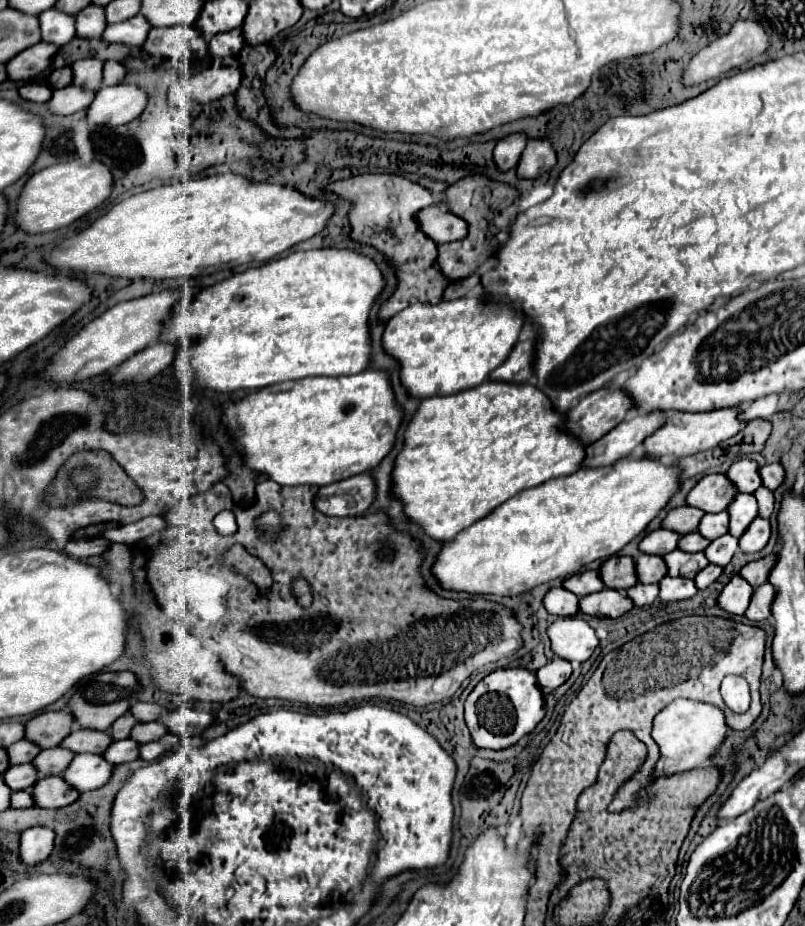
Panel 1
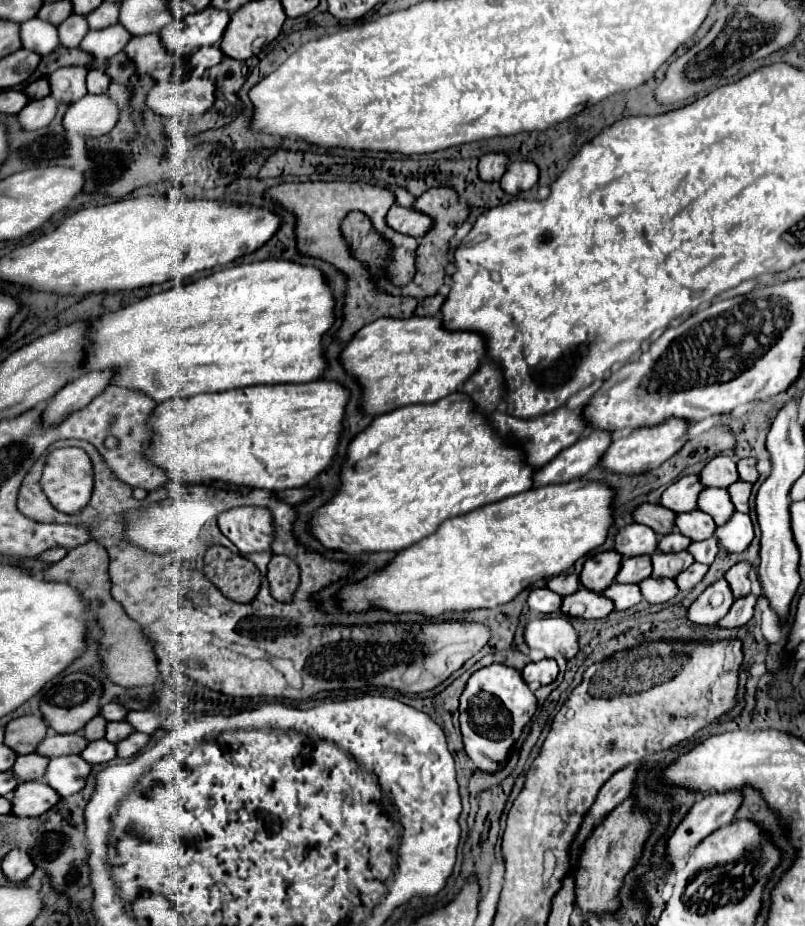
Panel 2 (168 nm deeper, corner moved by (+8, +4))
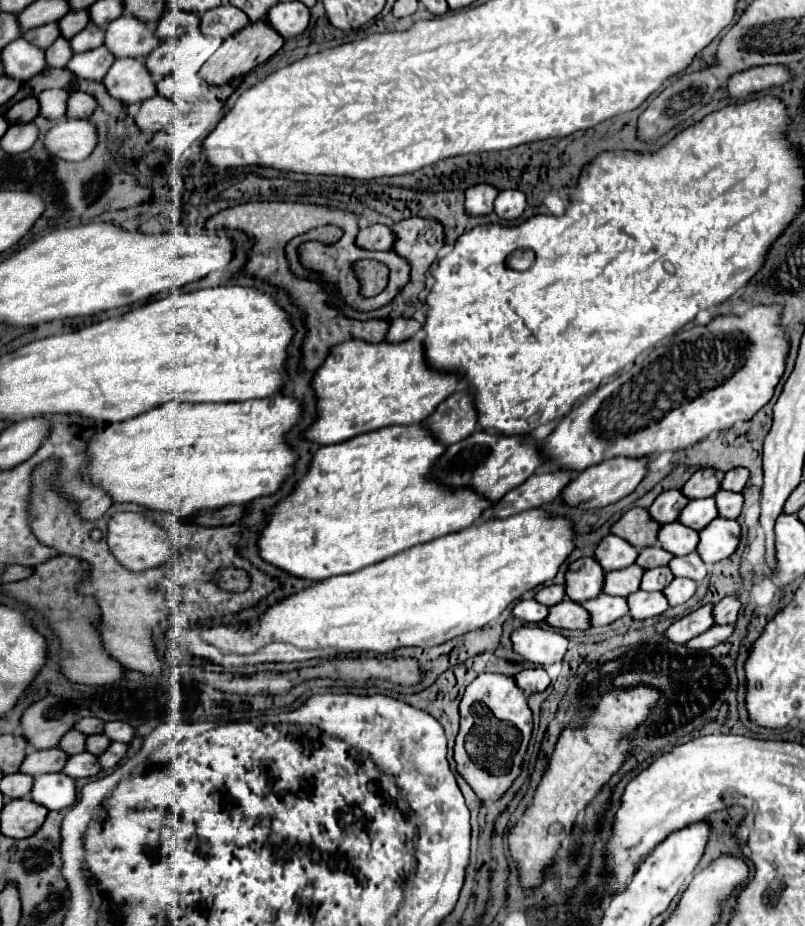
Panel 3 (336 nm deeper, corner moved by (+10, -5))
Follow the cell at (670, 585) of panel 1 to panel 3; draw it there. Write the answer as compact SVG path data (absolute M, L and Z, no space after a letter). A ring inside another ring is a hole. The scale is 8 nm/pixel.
M637 590L627 596L627 602L629 602L629 616L633 620L653 618L653 616L663 614L669 608L669 604L661 592Z

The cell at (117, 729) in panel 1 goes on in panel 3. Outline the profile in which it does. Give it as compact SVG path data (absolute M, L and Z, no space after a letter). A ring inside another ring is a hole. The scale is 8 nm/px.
M69 730L61 742L59 742L59 750L65 750L65 754L73 756L73 754L79 754L79 752L85 752L85 734L77 732L77 730Z

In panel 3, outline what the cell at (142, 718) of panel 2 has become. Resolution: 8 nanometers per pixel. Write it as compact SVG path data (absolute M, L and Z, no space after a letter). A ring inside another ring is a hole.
M105 722L103 732L109 740L117 740L117 742L125 742L125 744L129 744L135 736L135 730L127 722Z

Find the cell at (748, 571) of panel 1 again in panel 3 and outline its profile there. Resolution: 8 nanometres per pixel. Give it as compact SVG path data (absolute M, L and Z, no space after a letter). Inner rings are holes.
M727 596L721 602L717 602L713 606L713 620L715 624L733 624L737 620L737 612L739 612L741 604L737 598Z

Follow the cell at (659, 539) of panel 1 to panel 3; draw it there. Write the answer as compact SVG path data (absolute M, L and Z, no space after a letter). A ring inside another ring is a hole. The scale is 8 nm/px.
M609 534L599 542L595 550L595 560L601 564L605 572L613 572L631 566L637 554L637 548L633 548L629 542L623 542L623 538Z

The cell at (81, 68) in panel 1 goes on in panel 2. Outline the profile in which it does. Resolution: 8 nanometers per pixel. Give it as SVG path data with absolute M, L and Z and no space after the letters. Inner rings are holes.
M61 67L49 75L51 93L59 101L71 105L71 103L79 101L83 95L87 95L85 79L87 79L85 67Z

